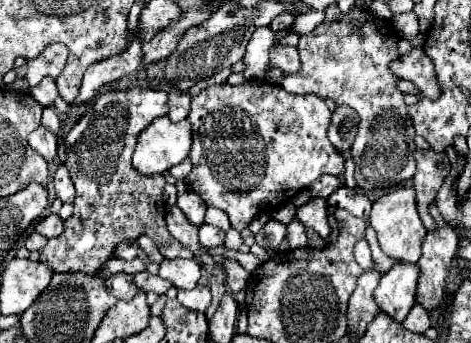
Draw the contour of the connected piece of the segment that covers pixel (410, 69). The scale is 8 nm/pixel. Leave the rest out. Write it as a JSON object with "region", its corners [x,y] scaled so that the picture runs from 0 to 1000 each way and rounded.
{"region":[[[881,137],[864,160],[851,160],[843,178],[834,178],[830,207],[847,230],[877,236],[902,283],[911,283],[911,289],[932,283],[932,254],[928,254],[928,230],[924,230],[919,178],[902,160],[902,149],[894,137]]]}

